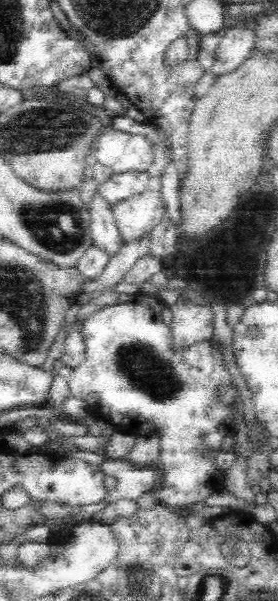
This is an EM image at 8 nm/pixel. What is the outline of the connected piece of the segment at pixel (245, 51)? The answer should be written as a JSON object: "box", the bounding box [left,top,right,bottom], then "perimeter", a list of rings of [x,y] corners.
{"box":[208,22,258,79],"perimeter":[[[243,22],[226,27],[218,44],[214,63],[208,71],[209,74],[218,79],[222,75],[236,71],[251,55],[256,37],[258,37],[256,31],[246,28]]]}

